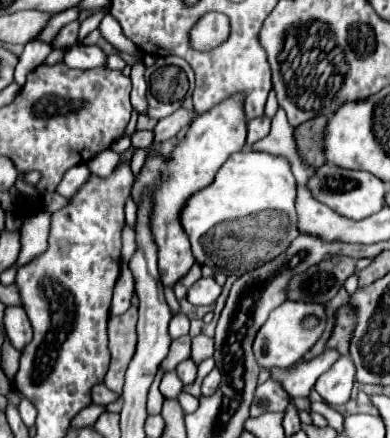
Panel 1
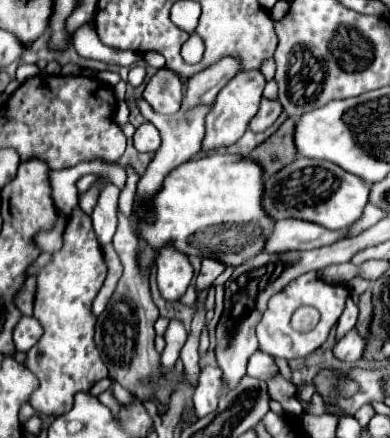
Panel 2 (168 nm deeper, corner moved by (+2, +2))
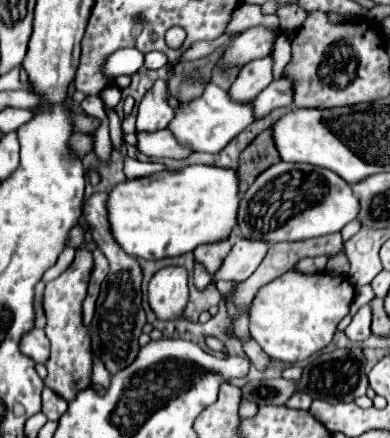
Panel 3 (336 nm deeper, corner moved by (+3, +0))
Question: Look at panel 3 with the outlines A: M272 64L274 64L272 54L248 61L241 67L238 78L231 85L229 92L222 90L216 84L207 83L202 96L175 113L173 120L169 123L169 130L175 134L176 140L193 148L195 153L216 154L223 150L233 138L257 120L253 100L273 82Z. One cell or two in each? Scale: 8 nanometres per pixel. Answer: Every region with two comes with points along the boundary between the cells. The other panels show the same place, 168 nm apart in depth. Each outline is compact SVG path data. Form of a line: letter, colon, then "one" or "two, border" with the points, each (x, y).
A: two, border (229, 92), (238, 101), (252, 102)

